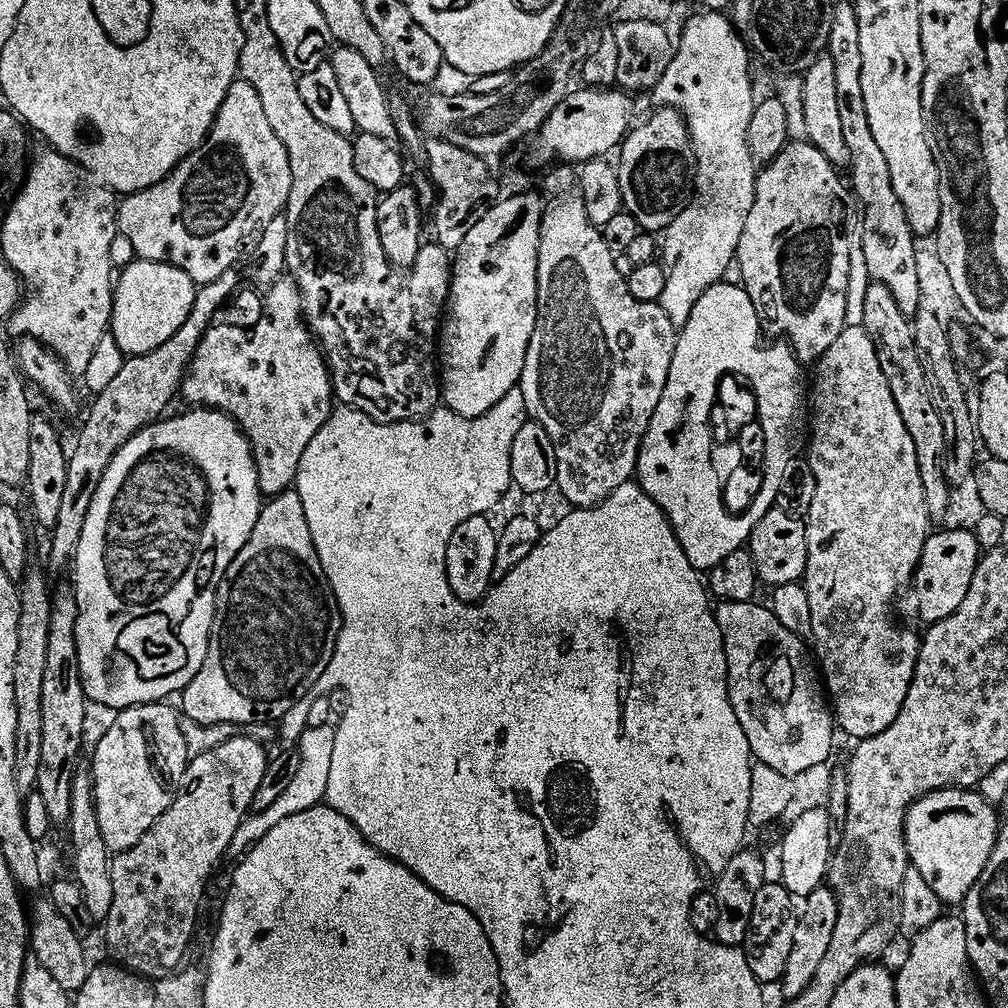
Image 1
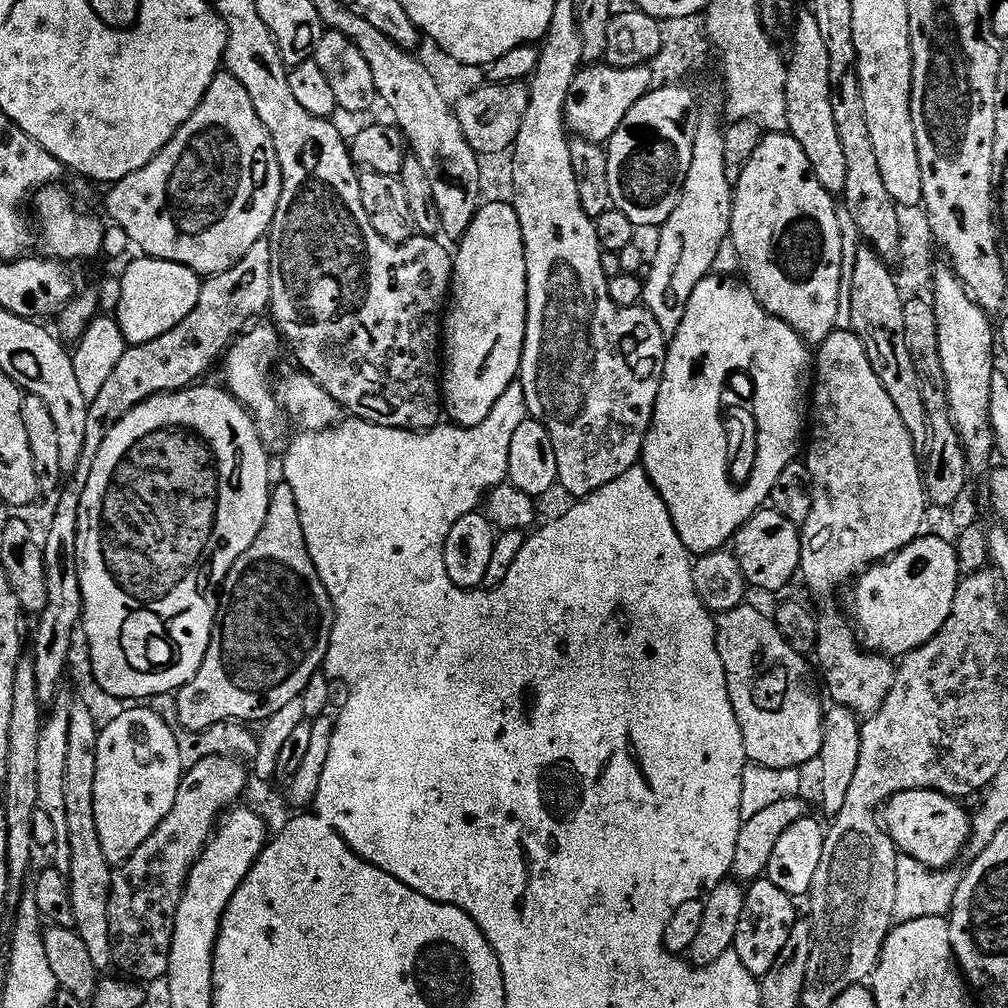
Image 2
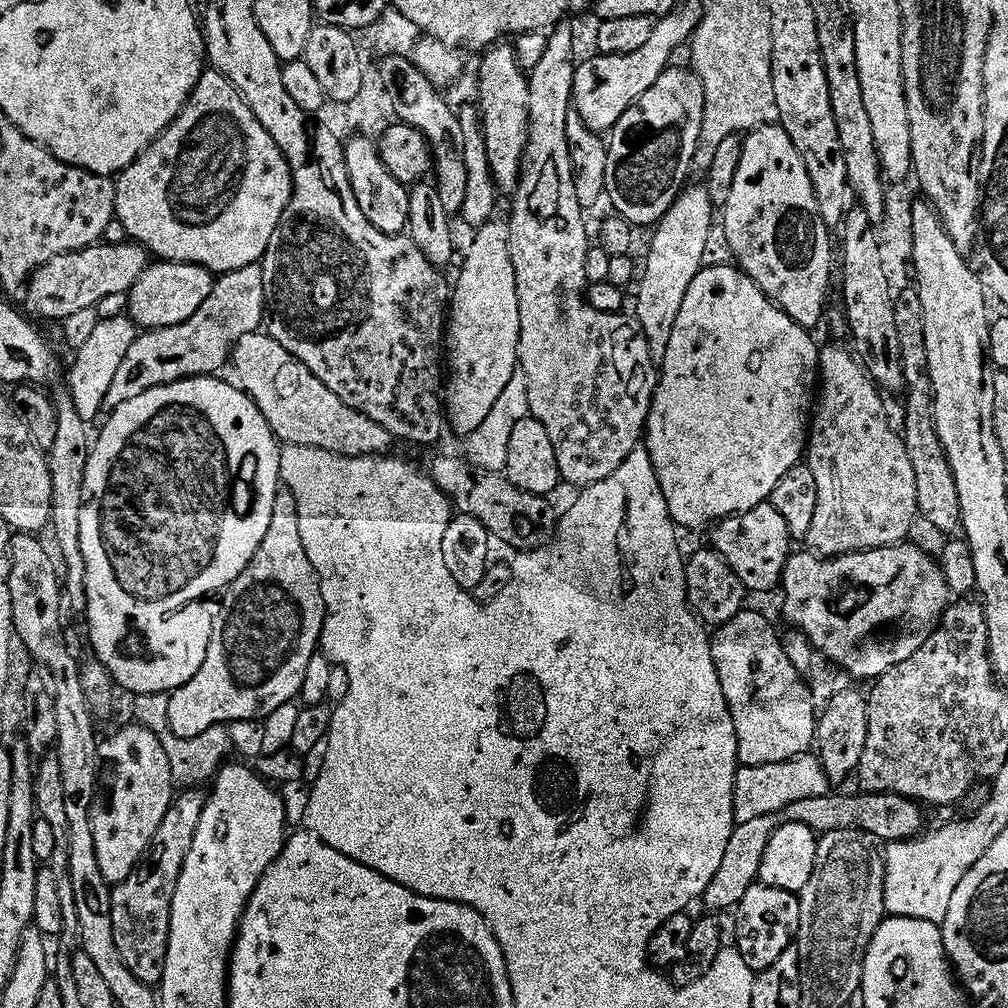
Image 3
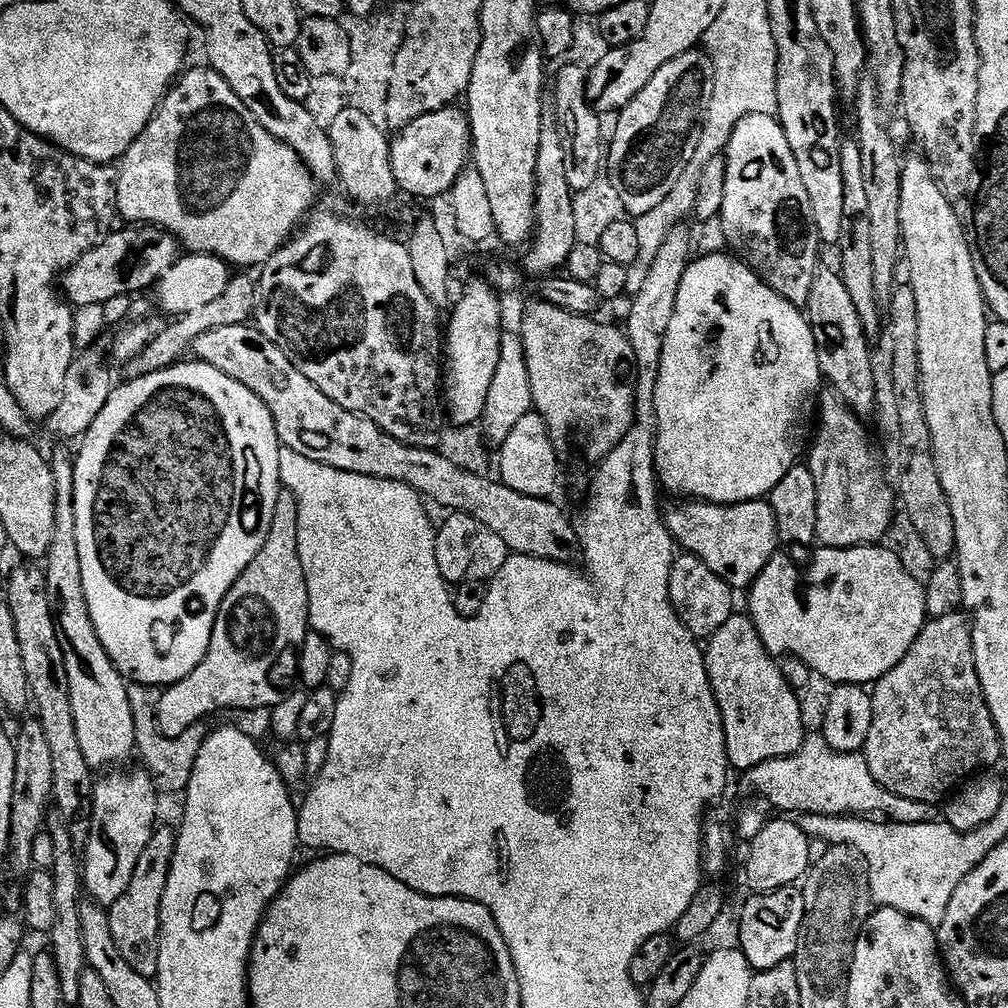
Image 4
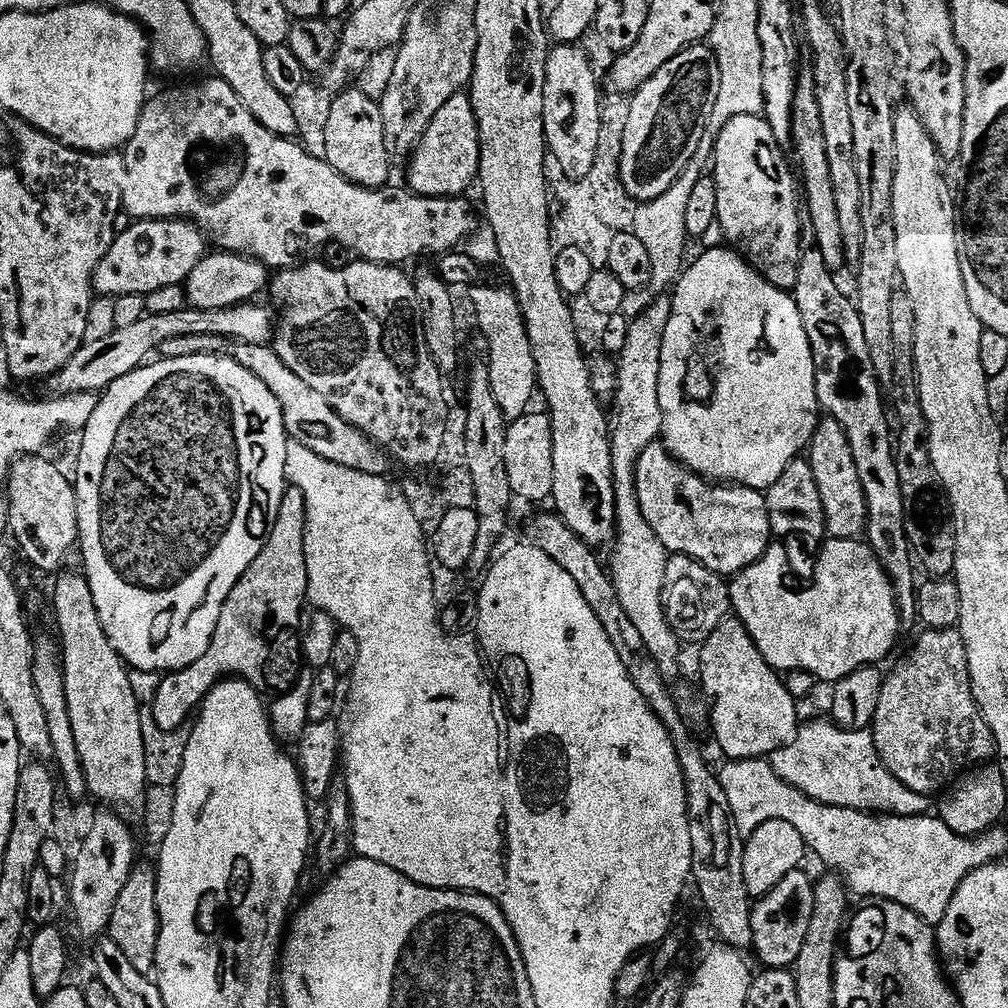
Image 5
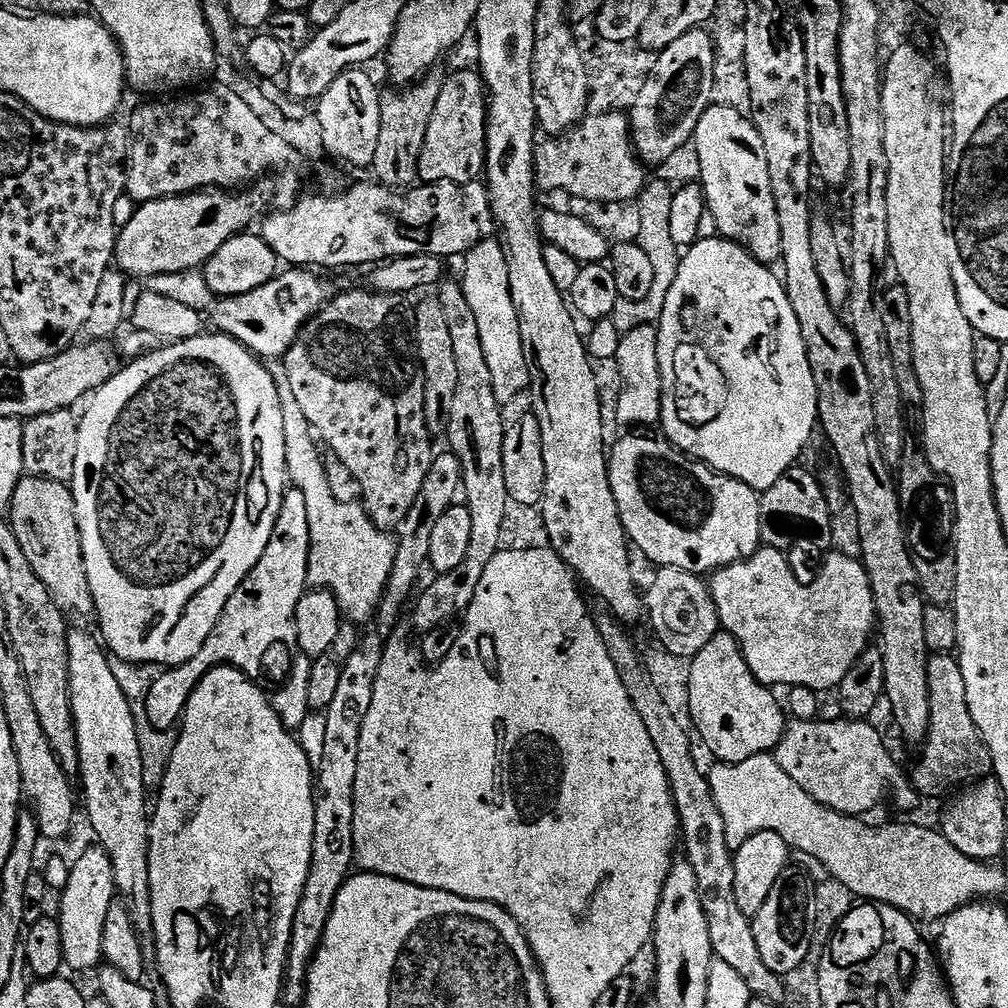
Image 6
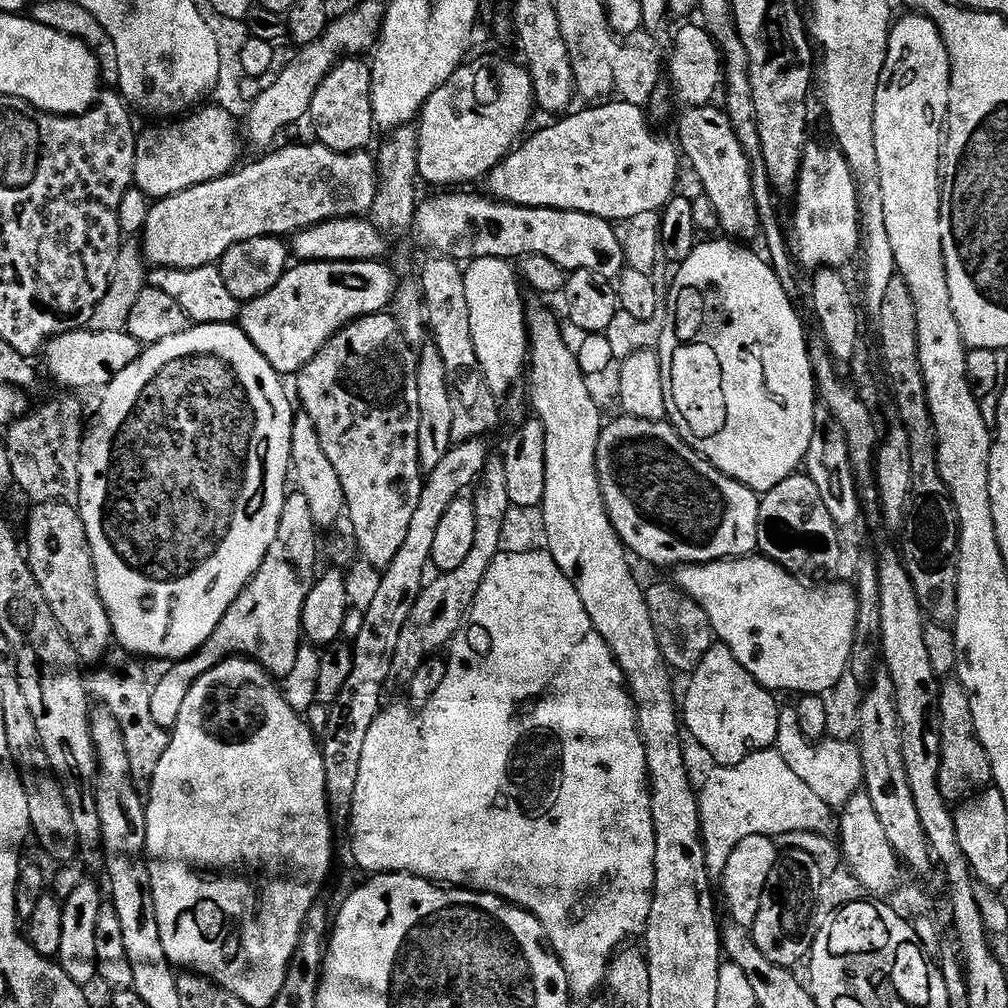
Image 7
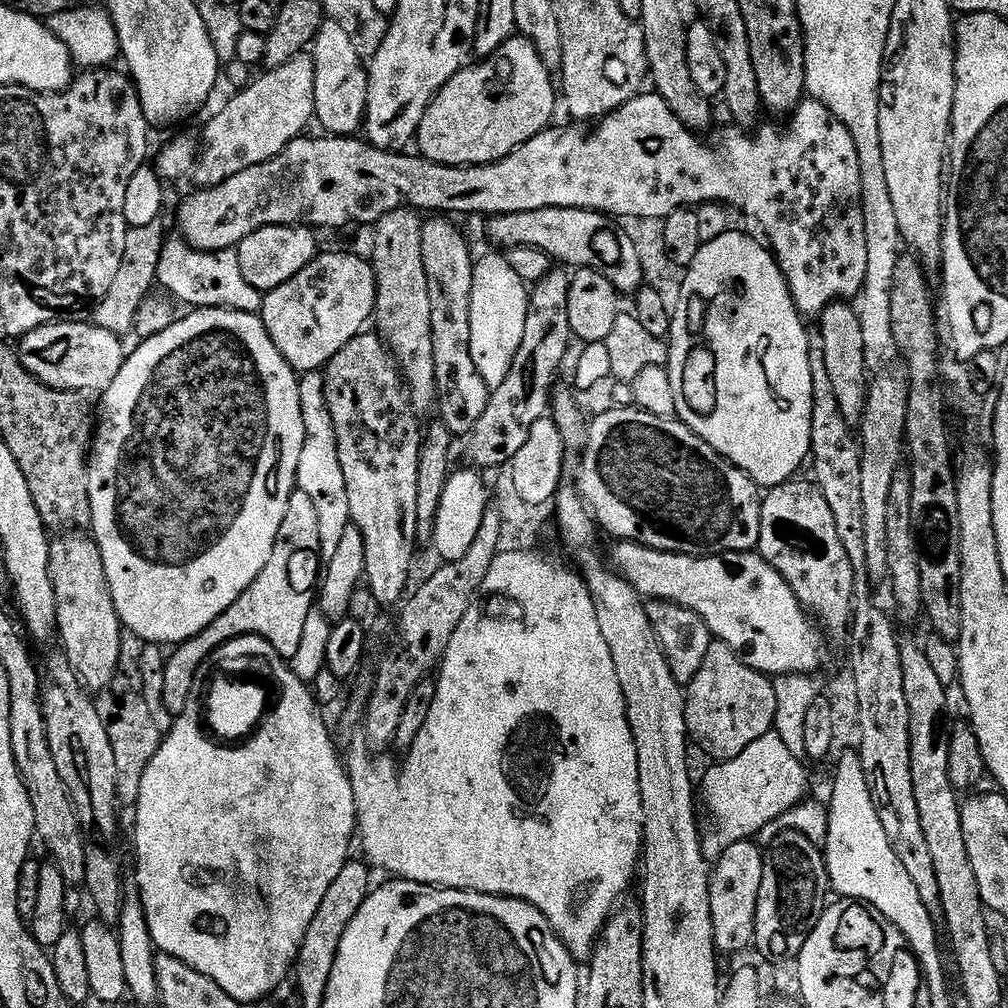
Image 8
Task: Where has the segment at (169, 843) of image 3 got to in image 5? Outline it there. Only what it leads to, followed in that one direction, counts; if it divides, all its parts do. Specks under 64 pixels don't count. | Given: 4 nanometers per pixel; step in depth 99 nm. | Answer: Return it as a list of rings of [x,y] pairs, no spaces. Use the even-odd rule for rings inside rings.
[[[137,863],[132,869],[126,886],[114,902],[114,914],[110,918],[107,935],[126,954],[126,959],[138,970],[138,974],[151,977],[156,972],[156,951],[160,937],[160,915],[158,914],[158,894],[156,893],[156,869],[150,863]]]

